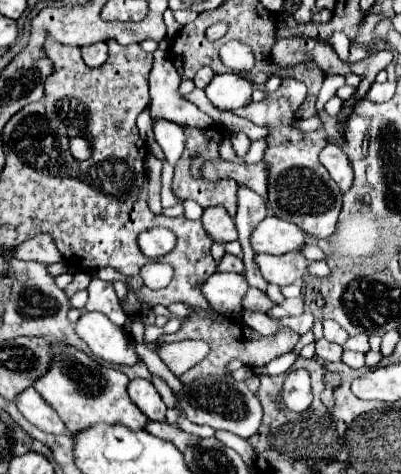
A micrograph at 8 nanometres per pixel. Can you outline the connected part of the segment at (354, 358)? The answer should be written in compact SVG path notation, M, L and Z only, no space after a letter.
M344 351L342 361L352 367L352 369L362 369L364 367L364 353L354 353L354 351Z

